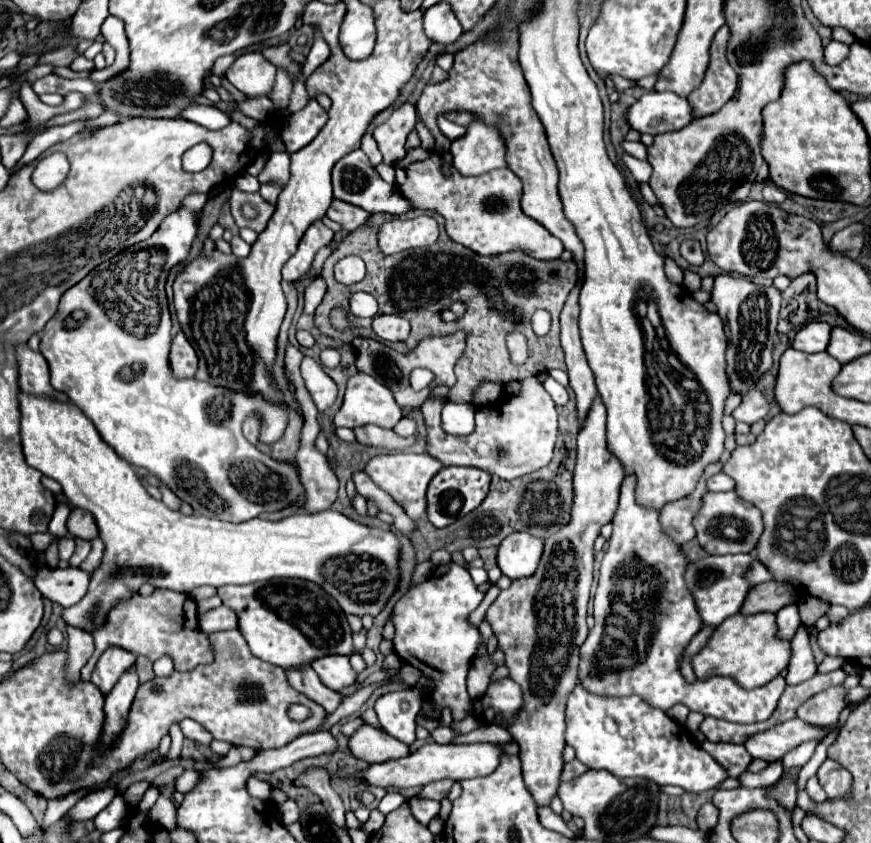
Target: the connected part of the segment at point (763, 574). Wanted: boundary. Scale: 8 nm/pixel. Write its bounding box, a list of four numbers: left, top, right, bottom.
[747,562,771,584]

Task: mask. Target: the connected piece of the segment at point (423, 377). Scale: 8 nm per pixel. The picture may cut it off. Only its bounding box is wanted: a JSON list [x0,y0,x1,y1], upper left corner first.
[409,368,435,390]

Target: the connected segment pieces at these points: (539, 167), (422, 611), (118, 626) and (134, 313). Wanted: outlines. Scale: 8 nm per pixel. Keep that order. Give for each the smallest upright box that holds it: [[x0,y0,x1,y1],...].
[[417,22,583,278],[391,562,523,724],[83,588,213,680],[39,194,305,522]]

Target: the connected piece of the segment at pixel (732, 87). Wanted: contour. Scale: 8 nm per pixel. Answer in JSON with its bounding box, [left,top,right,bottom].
[689,26,737,116]

